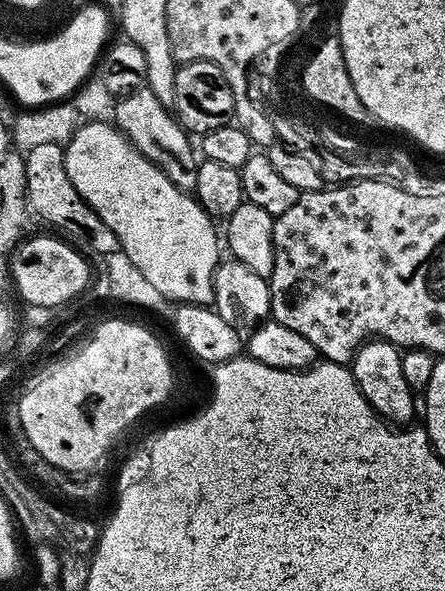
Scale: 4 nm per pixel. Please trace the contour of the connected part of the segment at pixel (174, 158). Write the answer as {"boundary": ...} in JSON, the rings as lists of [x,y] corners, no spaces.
{"boundary":[[[142,86],[134,93],[121,95],[116,99],[114,125],[119,131],[123,131],[125,137],[134,145],[134,149],[138,149],[138,153],[142,153],[146,161],[162,169],[162,173],[166,173],[166,177],[170,177],[170,181],[174,181],[178,189],[195,192],[200,164],[197,148],[179,119],[166,105],[158,101],[149,87]]]}

